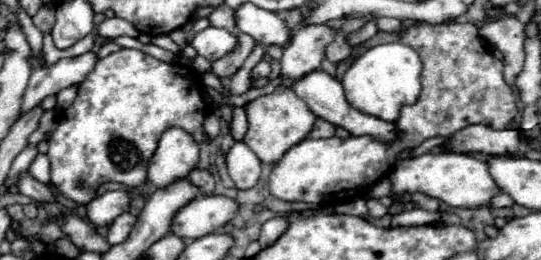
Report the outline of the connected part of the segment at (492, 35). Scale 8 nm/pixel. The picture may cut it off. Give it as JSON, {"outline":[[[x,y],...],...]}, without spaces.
{"outline":[[[515,16],[491,18],[479,28],[481,38],[487,44],[493,44],[495,48],[503,52],[503,64],[505,64],[503,74],[505,74],[505,80],[511,84],[511,88],[515,88],[513,80],[517,72],[521,72],[523,60],[525,60],[525,52],[523,52],[525,34],[523,32],[525,32],[523,24]]]}

